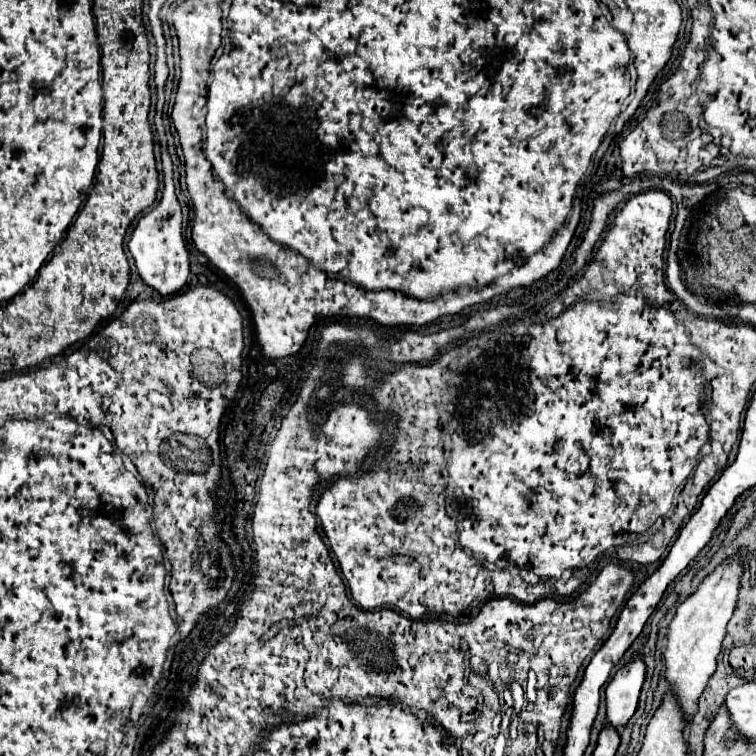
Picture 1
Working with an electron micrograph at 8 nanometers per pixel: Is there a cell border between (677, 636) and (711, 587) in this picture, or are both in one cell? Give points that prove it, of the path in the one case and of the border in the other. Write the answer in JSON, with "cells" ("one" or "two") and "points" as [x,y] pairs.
{"cells":"one","points":[[682,635]]}

